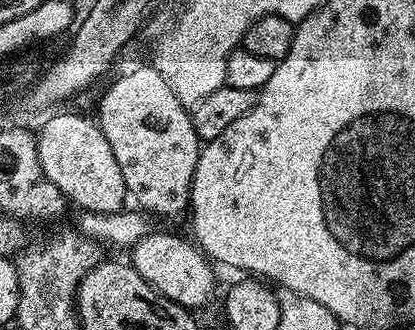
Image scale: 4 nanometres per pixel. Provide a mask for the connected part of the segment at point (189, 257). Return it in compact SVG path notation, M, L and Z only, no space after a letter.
M152 231L130 246L128 261L157 293L172 299L172 303L180 303L188 310L198 311L201 305L209 303L214 293L215 266L193 240L183 237Z

